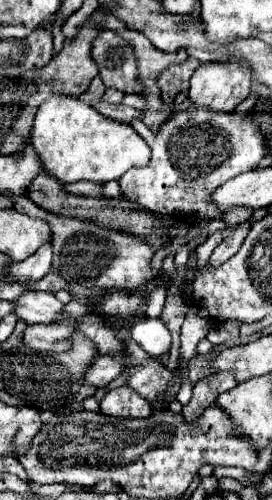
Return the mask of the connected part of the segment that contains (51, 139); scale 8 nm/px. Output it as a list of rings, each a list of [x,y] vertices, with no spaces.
[[[52,95],[40,105],[30,141],[44,171],[62,183],[74,183],[80,179],[106,183],[118,179],[128,169],[142,167],[150,161],[148,145],[128,123],[108,119],[94,107],[70,95]]]

